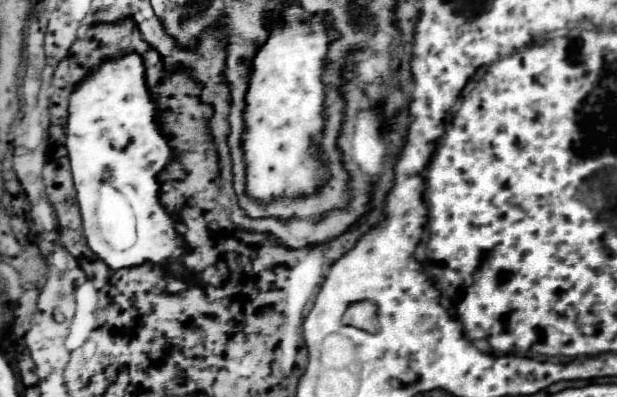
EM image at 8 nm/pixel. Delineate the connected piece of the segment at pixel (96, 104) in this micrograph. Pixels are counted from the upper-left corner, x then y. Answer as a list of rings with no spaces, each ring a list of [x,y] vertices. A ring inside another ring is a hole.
[[[129,53],[129,55],[125,55],[125,57],[119,57],[119,59],[103,61],[99,69],[93,69],[93,71],[75,87],[75,91],[73,91],[71,99],[69,99],[69,121],[67,121],[67,141],[65,141],[65,145],[67,145],[69,157],[71,157],[71,171],[73,171],[73,179],[75,179],[75,189],[77,189],[77,199],[79,199],[83,221],[83,235],[88,247],[91,247],[111,269],[135,267],[135,265],[141,265],[141,263],[145,263],[145,261],[153,261],[153,263],[159,263],[159,265],[169,265],[169,263],[173,263],[173,261],[183,253],[183,241],[181,241],[181,237],[175,233],[175,225],[173,225],[171,213],[169,213],[165,207],[161,207],[161,203],[159,203],[159,199],[157,199],[157,195],[159,195],[159,181],[155,179],[155,175],[157,175],[157,173],[163,169],[163,165],[171,159],[171,149],[169,149],[169,143],[165,141],[165,137],[159,133],[159,127],[153,123],[153,121],[155,121],[155,107],[153,107],[153,99],[151,99],[147,87],[143,87],[143,79],[145,79],[145,67],[143,67],[141,57],[139,57],[137,53]],[[103,183],[107,183],[109,187],[113,187],[115,191],[119,191],[119,193],[127,199],[127,203],[131,205],[131,221],[135,223],[135,239],[133,239],[131,245],[127,245],[127,247],[123,247],[123,249],[121,249],[121,247],[111,247],[111,225],[105,223],[105,221],[103,221],[103,223],[97,223],[97,211],[103,211],[103,209],[109,211],[109,203],[111,203],[111,201],[107,199],[107,197],[111,197],[111,195],[105,195]]]

